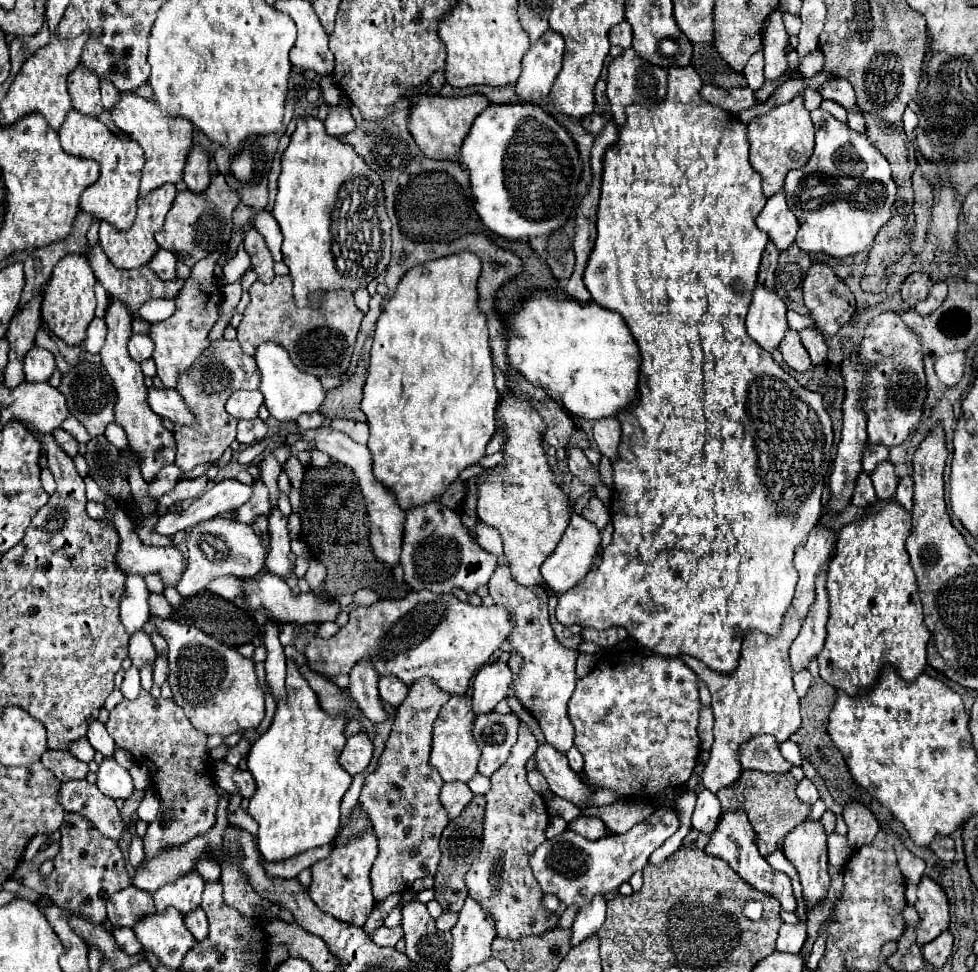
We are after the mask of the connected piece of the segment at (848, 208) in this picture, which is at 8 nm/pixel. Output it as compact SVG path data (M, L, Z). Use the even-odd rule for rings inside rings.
M817 108L811 112L811 120L815 126L815 152L811 160L785 178L785 192L787 192L787 204L793 210L793 214L799 220L799 232L795 238L795 244L805 250L805 252L823 252L833 258L845 258L845 256L855 256L859 252L865 252L871 248L877 232L881 226L891 218L891 206L895 202L895 180L891 176L889 162L869 144L867 136L857 134L847 128L847 124L835 120L829 112ZM809 178L819 178L819 184L829 186L825 194L817 194L811 188L803 188L805 180Z

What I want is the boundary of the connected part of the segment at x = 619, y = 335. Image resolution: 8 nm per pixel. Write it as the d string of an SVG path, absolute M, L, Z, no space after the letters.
M535 290L527 296L507 320L507 364L515 368L533 386L541 386L569 414L599 420L617 416L637 402L639 348L625 320L597 302L577 302L563 290Z

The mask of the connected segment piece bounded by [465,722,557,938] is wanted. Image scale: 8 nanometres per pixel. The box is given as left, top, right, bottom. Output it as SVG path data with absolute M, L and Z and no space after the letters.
M521 722L519 738L511 748L507 762L491 776L491 792L485 796L487 804L483 816L481 852L465 874L469 896L477 900L495 920L495 932L499 938L543 934L557 926L557 916L543 910L543 892L537 888L537 880L533 880L533 874L529 872L529 856L545 842L545 828L549 826L545 798L531 790L525 776L525 764L535 750L537 740L527 724Z

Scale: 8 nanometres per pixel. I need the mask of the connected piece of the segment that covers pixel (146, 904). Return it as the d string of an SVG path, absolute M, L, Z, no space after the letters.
M129 886L125 890L119 890L109 898L107 904L107 918L111 926L127 926L133 928L137 920L155 914L155 904L149 892L139 890L135 886Z

